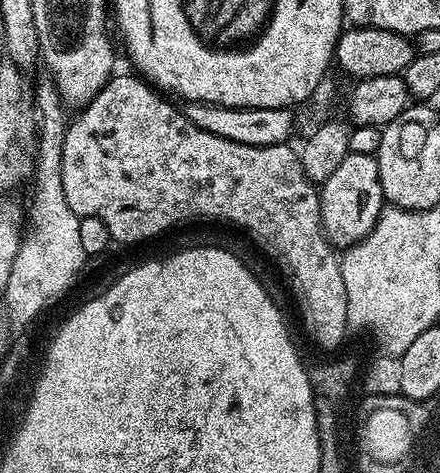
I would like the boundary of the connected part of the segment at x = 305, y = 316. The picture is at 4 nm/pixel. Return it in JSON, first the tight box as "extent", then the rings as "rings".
{"extent":[61,73,349,350],"rings":[[[116,73],[93,96],[93,100],[78,111],[79,119],[72,121],[65,132],[63,151],[61,152],[61,184],[65,192],[65,204],[73,208],[73,212],[80,218],[85,216],[97,216],[97,220],[103,221],[105,228],[109,228],[112,239],[118,242],[143,242],[146,238],[155,238],[162,230],[170,231],[176,224],[186,223],[187,218],[220,218],[223,222],[232,222],[240,231],[248,230],[255,237],[255,242],[279,265],[281,273],[287,277],[287,286],[295,297],[295,306],[299,309],[299,318],[307,329],[307,334],[323,350],[335,350],[349,335],[347,316],[349,304],[345,296],[345,280],[341,280],[341,261],[336,247],[328,242],[323,234],[321,225],[321,204],[319,203],[319,190],[316,183],[309,181],[301,168],[296,147],[291,144],[273,144],[272,146],[254,146],[253,144],[237,144],[233,140],[225,140],[221,136],[213,136],[213,132],[201,132],[197,124],[193,124],[183,115],[182,109],[174,101],[166,102],[164,95],[158,89],[152,88],[142,77],[134,73]]]}

